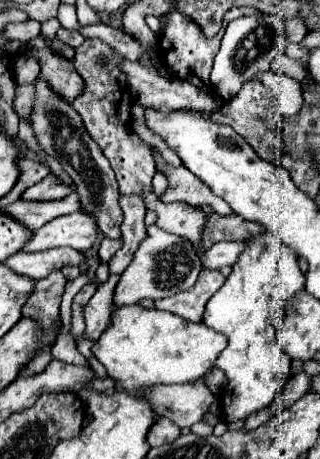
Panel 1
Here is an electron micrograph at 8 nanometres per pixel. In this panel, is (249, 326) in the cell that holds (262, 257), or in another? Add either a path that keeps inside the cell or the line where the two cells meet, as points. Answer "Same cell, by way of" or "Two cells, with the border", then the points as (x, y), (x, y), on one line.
Same cell, by way of (252, 305), (256, 314)

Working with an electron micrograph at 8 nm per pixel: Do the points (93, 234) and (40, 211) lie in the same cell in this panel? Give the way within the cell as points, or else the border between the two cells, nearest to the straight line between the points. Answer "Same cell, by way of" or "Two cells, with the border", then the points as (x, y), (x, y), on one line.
Two cells, with the border (34, 231), (37, 231), (59, 216), (82, 211)

